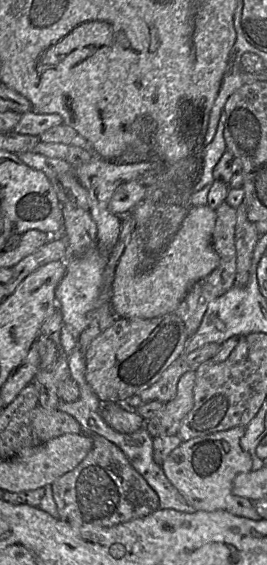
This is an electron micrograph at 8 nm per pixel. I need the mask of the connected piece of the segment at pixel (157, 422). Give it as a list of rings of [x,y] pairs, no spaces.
[[[195,371],[184,373],[178,381],[176,396],[164,404],[164,407],[153,418],[146,420],[145,428],[152,437],[177,435],[185,416],[191,411],[194,404]]]

